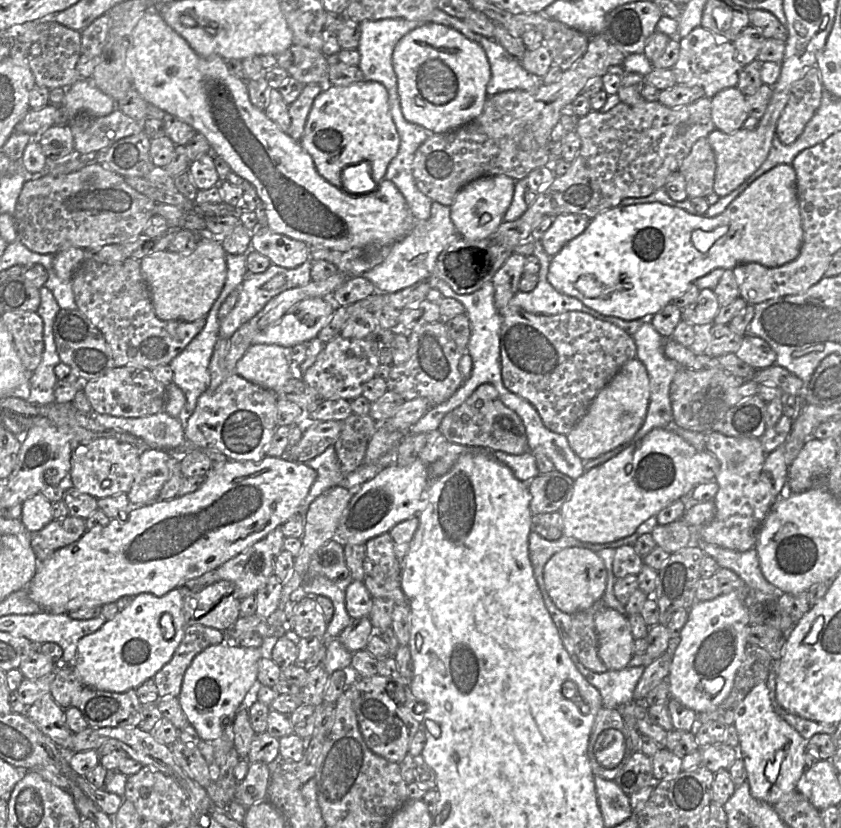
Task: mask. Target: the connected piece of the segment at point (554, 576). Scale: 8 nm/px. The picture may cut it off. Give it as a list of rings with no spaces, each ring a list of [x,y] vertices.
[[[581,547],[565,548],[554,554],[544,566],[544,584],[551,600],[561,611],[575,614],[594,607],[605,593],[608,573],[596,552]]]

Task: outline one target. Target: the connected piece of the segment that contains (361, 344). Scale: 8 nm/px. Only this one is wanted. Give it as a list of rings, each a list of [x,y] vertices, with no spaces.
[[[337,335],[327,342],[318,354],[314,364],[300,377],[314,388],[321,399],[353,400],[362,394],[364,384],[375,376],[380,365],[378,360],[380,343],[376,335],[362,339],[348,339]]]

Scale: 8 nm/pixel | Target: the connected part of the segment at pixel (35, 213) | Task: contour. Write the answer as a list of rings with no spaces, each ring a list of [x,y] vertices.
[[[94,163],[69,174],[25,182],[13,217],[23,245],[39,254],[55,255],[72,247],[93,249],[134,240],[156,214],[156,205],[128,185],[124,177]]]

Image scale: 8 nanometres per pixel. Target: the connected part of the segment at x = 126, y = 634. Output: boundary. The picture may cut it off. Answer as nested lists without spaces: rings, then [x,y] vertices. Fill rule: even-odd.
[[[179,588],[161,597],[150,593],[136,595],[126,608],[101,628],[78,641],[74,670],[79,679],[96,690],[122,693],[153,678],[172,659],[185,636],[187,624],[183,603],[184,595]],[[168,622],[174,626],[171,639],[165,639],[163,635],[163,627]]]

